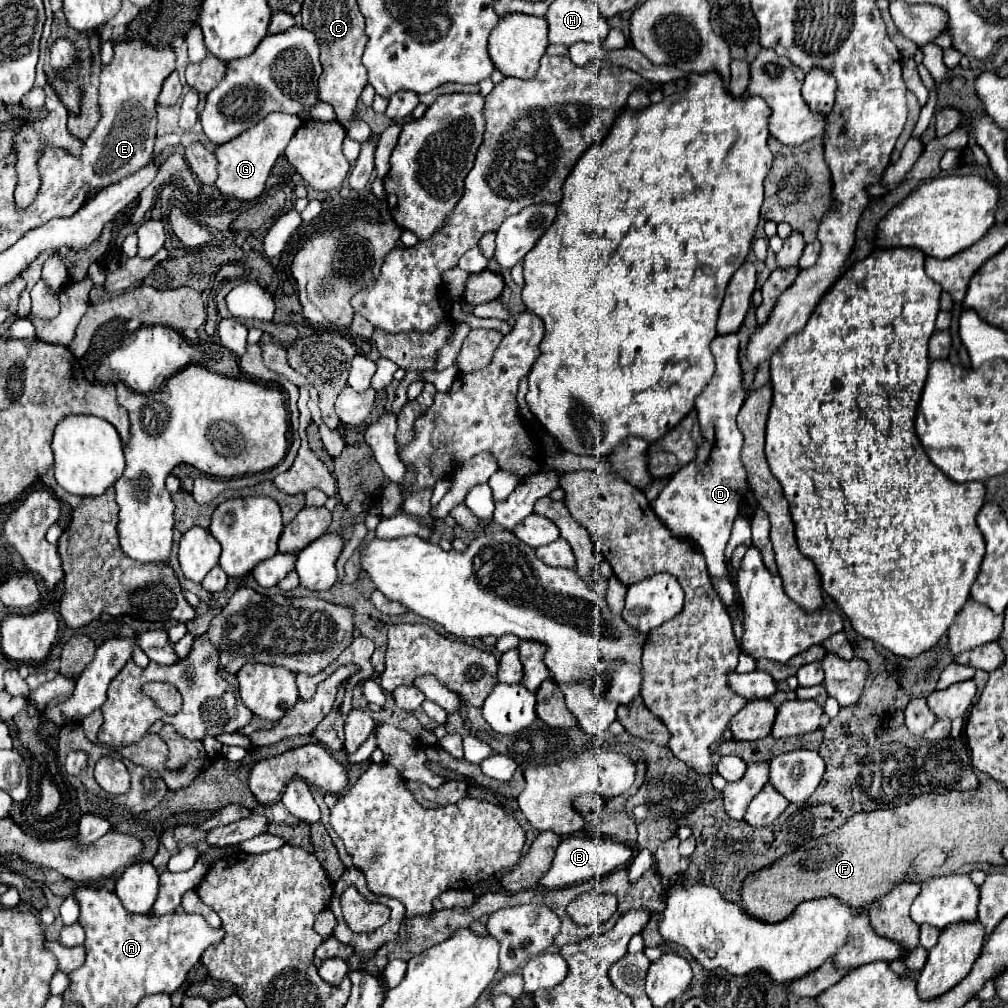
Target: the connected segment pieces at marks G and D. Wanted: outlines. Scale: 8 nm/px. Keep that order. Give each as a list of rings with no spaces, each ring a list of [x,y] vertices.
[[[270,113],[254,127],[246,129],[242,135],[238,135],[234,141],[216,145],[214,155],[218,159],[218,179],[216,187],[228,195],[242,201],[252,201],[264,191],[264,183],[276,163],[276,159],[286,149],[288,141],[296,133],[296,129],[302,125],[300,117],[288,115],[288,113]]]
[[[734,333],[718,335],[712,341],[710,349],[714,355],[716,371],[694,403],[700,421],[702,445],[698,447],[696,457],[670,477],[658,499],[652,503],[652,509],[674,535],[694,539],[694,543],[702,549],[706,557],[710,573],[714,577],[724,577],[728,575],[724,563],[724,549],[730,539],[734,519],[738,517],[742,499],[750,489],[746,467],[740,459],[744,437],[736,427],[736,415],[748,397],[748,387],[742,383],[738,337]]]

